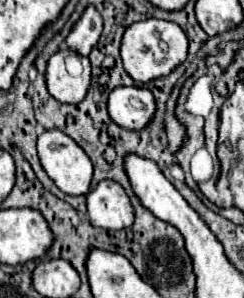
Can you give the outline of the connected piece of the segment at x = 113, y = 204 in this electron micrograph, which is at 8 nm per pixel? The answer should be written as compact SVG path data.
M99 182L97 188L87 194L87 216L89 216L89 222L93 226L107 228L107 230L129 228L133 224L133 220L135 220L131 200L129 200L127 192L123 190L123 186L117 184L117 182Z

